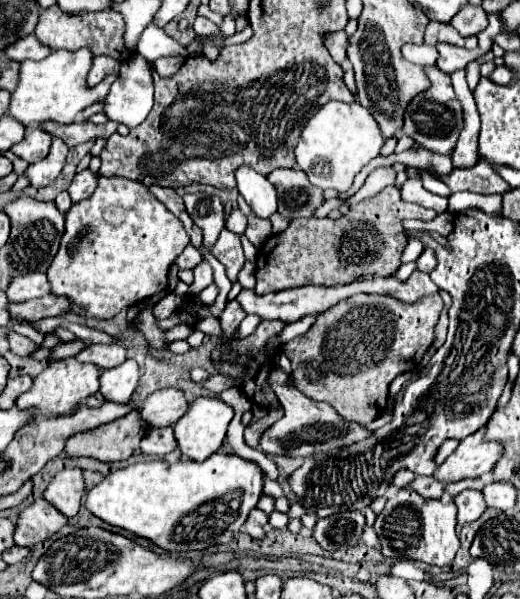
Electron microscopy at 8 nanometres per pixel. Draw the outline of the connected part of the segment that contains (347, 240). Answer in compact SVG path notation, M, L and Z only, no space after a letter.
M390 185L384 187L378 195L368 197L356 205L350 207L350 213L346 213L342 219L294 219L286 231L272 235L256 255L256 293L276 293L290 287L304 287L304 285L348 285L360 277L372 275L372 277L386 277L392 275L400 267L400 253L406 247L406 233L402 227L402 219L424 219L430 221L436 217L436 211L424 209L416 203L406 203L400 197L400 189Z

